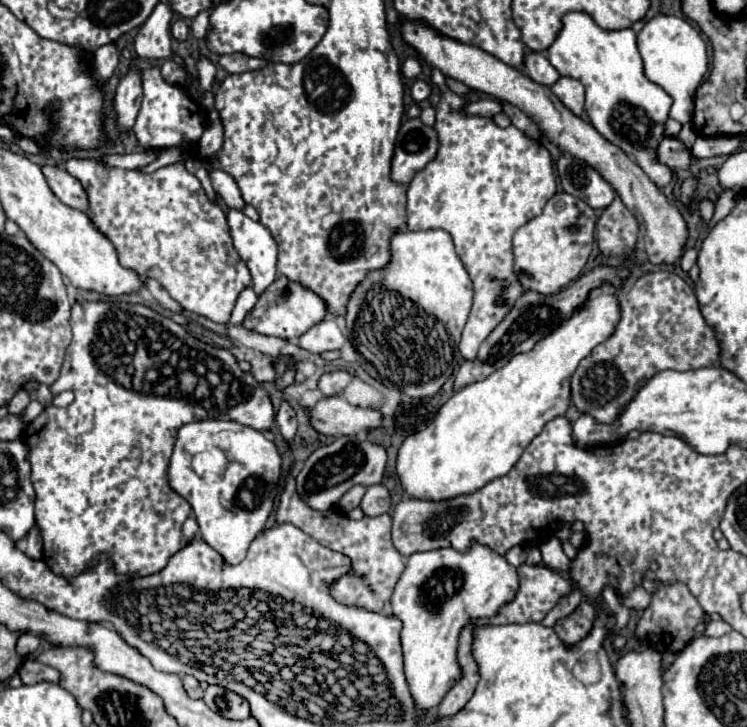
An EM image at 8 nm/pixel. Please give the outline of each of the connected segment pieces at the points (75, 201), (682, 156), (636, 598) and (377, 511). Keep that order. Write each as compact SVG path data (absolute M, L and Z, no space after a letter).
M44 165L42 167L46 181L50 185L50 189L54 191L54 195L66 203L72 209L80 209L80 211L88 211L88 195L82 189L82 183L72 177L68 171L56 167L56 165Z
M666 137L660 143L658 157L672 169L688 169L690 163L694 161L692 151L678 137Z
M636 587L628 597L622 599L622 605L630 609L646 609L650 605L650 595L644 587Z
M370 485L366 487L366 495L362 497L362 511L364 515L368 517L376 517L376 515L382 515L382 513L388 513L390 509L390 493L384 485Z

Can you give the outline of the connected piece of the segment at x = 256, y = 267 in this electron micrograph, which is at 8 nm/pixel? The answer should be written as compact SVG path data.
M232 209L228 213L228 225L234 247L250 269L252 289L260 295L276 279L278 245L262 223L252 221L242 211Z

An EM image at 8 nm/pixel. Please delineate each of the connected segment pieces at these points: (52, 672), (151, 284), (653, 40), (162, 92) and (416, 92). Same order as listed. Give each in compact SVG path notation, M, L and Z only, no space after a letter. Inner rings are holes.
M26 659L18 671L20 679L24 685L32 685L32 683L40 683L40 681L50 681L50 683L58 683L60 675L56 673L56 669L48 667L48 665L40 665L38 661Z
M146 279L146 289L154 295L154 299L156 299L164 309L168 309L168 311L172 311L172 313L182 313L182 311L184 311L184 309L168 295L168 291L166 291L158 281Z
M656 15L638 33L638 51L644 61L646 77L660 85L672 99L674 105L670 109L670 117L680 123L690 123L694 113L694 93L700 85L702 77L708 71L708 53L706 43L702 41L698 29L680 17L674 15Z
M150 67L144 69L140 73L142 79L142 107L134 125L134 135L138 139L138 143L144 149L170 149L170 147L178 147L184 149L186 153L198 155L198 143L202 137L202 131L206 127L206 117L202 111L200 103L194 103L192 97L176 87L170 85L168 81L164 81L162 73L158 67Z
M416 79L416 83L412 85L412 99L414 99L416 103L420 103L420 101L424 101L424 99L430 95L430 91L432 91L432 87L430 87L428 81Z

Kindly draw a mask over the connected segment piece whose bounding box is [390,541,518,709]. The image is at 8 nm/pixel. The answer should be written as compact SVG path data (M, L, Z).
M472 541L466 553L456 549L434 549L412 553L394 595L390 611L404 623L402 649L404 673L420 709L436 709L456 683L460 673L456 647L462 627L470 617L492 617L504 601L512 601L518 589L516 567L486 545Z

